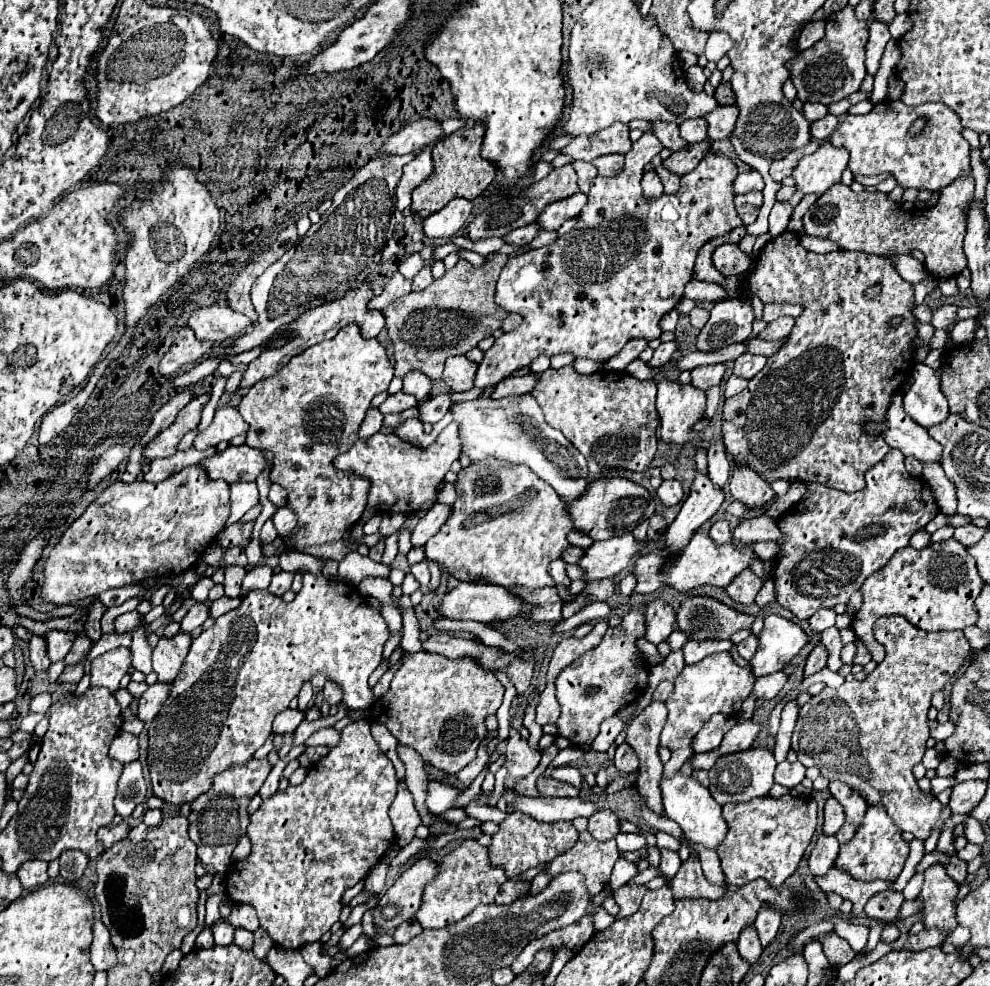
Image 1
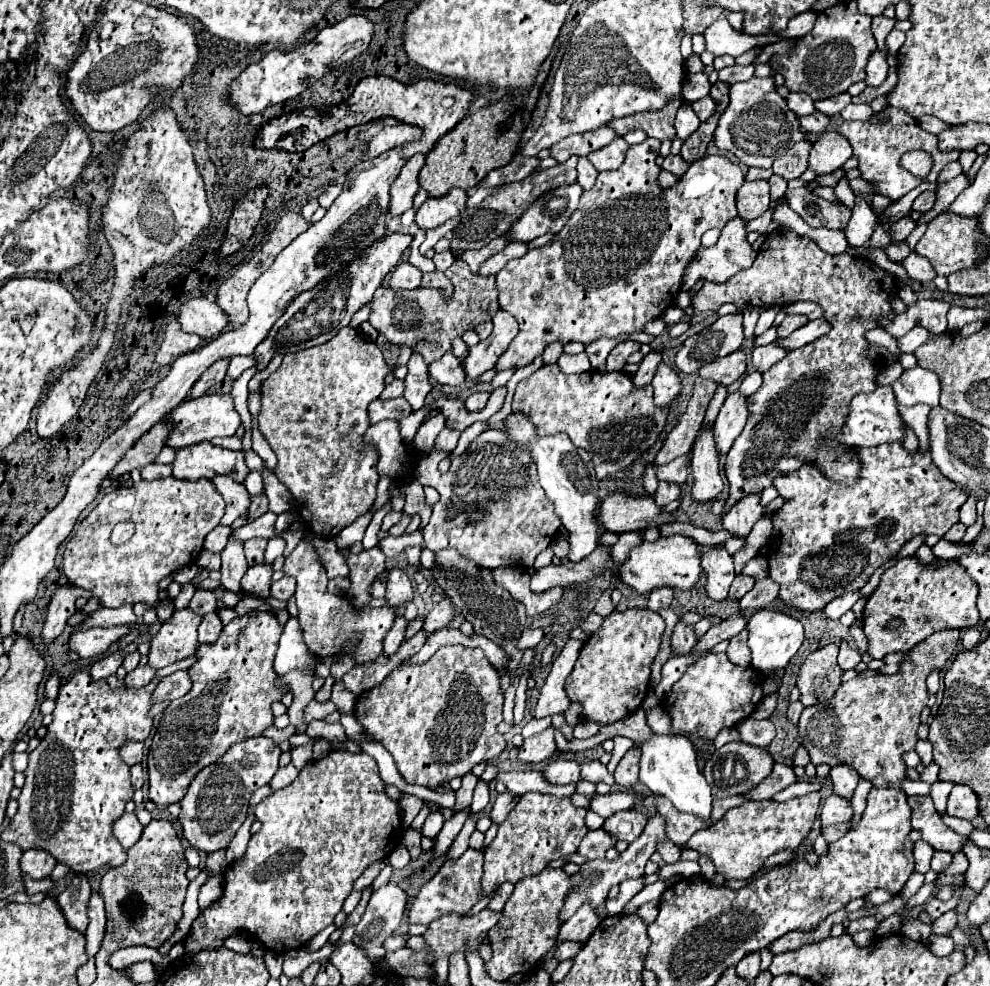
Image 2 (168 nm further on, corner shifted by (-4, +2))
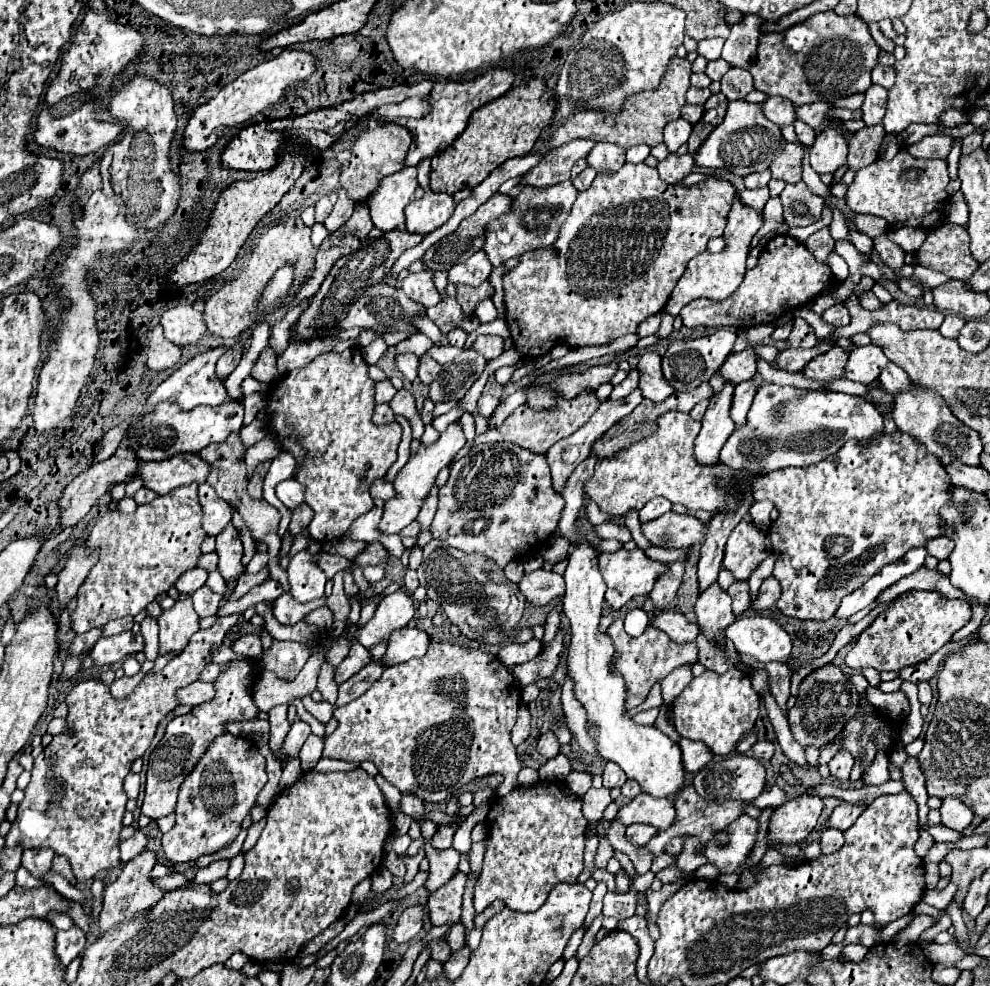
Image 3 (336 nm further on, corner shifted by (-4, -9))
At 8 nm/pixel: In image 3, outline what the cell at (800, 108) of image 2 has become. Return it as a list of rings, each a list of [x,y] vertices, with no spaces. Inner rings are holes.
[[[767,97],[767,101],[761,103],[761,109],[765,111],[765,117],[779,127],[795,123],[795,107],[791,101],[781,97]]]

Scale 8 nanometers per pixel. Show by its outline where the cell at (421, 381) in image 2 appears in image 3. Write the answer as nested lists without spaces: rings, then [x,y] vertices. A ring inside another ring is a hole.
[[[397,353],[395,355],[395,365],[397,365],[397,369],[409,379],[409,381],[413,381],[415,377],[417,377],[417,355],[413,355],[413,353]]]

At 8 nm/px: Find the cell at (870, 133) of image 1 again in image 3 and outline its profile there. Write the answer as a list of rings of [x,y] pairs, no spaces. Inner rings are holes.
[[[903,149],[895,155],[893,161],[885,163],[881,157],[857,171],[855,181],[847,187],[847,195],[845,195],[845,203],[853,213],[869,213],[869,215],[877,215],[883,217],[889,225],[911,225],[911,227],[925,227],[925,229],[933,229],[937,227],[943,219],[945,219],[945,211],[943,205],[947,201],[947,187],[949,183],[949,175],[947,175],[947,163],[943,159],[931,161],[931,159],[915,159],[909,153],[905,153]],[[905,169],[919,169],[921,175],[919,179],[899,179],[899,175]]]

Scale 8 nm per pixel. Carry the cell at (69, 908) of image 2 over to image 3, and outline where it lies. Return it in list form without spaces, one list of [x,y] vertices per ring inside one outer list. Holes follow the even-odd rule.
[[[73,925],[69,931],[57,931],[55,935],[55,953],[61,965],[69,965],[85,949],[85,933]]]

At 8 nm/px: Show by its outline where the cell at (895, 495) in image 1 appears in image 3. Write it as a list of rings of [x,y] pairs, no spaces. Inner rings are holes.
[[[901,431],[881,435],[879,441],[869,441],[869,445],[847,441],[841,451],[817,465],[785,467],[751,481],[753,497],[769,499],[779,509],[779,519],[769,527],[773,555],[777,557],[773,577],[781,583],[777,609],[803,621],[833,617],[841,599],[859,589],[883,565],[897,561],[911,547],[923,547],[925,541],[943,535],[939,509],[951,499],[949,485],[941,461]]]

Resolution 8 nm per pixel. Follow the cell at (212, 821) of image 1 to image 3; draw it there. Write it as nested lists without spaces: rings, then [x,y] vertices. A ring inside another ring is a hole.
[[[231,733],[217,735],[209,743],[207,753],[203,753],[201,761],[193,767],[193,771],[181,783],[181,789],[177,795],[177,805],[175,805],[175,827],[161,837],[165,857],[171,863],[197,861],[201,855],[209,855],[209,853],[215,853],[215,851],[227,847],[239,835],[241,821],[245,819],[249,809],[255,805],[259,791],[267,783],[265,757],[253,743],[249,743],[245,739],[247,737],[233,737]]]

